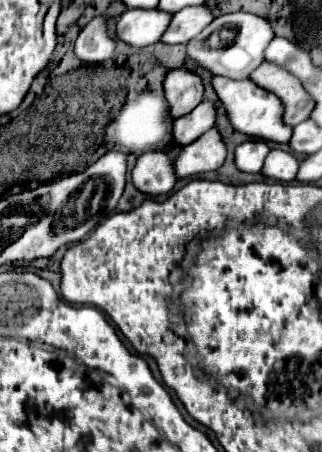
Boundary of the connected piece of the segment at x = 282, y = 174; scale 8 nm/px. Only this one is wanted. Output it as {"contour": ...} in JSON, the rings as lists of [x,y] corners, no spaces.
{"contour":[[[270,150],[266,160],[264,160],[260,174],[266,176],[266,178],[272,178],[272,180],[292,182],[292,180],[296,180],[298,166],[300,166],[300,160],[292,152]]]}

